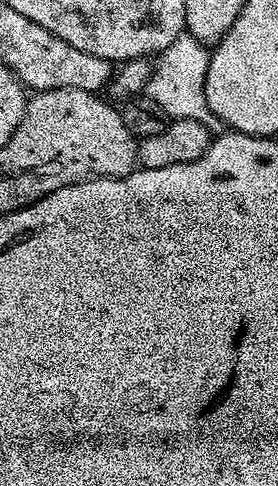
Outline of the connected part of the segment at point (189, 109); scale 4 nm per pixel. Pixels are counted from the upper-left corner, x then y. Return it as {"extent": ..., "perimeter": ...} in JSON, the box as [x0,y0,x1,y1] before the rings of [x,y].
{"extent":[144,32,227,136],"perimeter":[[[181,32],[179,38],[160,55],[145,85],[144,93],[157,102],[170,119],[202,122],[207,126],[210,135],[218,136],[226,131],[227,126],[207,104],[205,86],[210,55],[206,45],[199,43],[189,32]]]}

